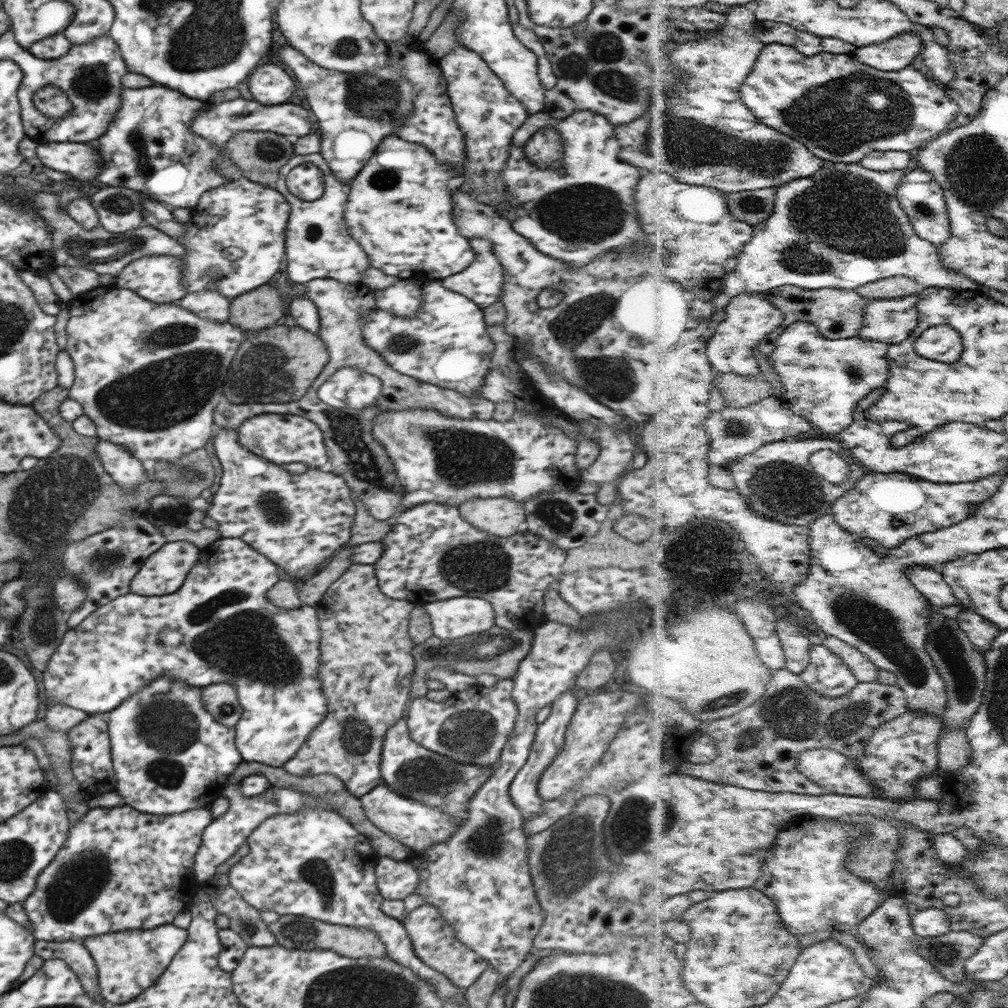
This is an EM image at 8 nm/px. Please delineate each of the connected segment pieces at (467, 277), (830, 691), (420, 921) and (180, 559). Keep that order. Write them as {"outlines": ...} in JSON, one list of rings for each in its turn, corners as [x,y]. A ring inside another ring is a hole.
{"outlines":[[[[469,238],[475,258],[473,262],[458,274],[440,279],[443,288],[466,296],[479,307],[500,302],[503,284],[501,263],[492,252],[490,240]]],[[[823,644],[811,648],[809,666],[800,676],[807,686],[815,690],[815,692],[836,699],[840,696],[849,695],[859,684],[858,678],[851,671],[850,665],[838,653],[834,653]]],[[[423,904],[409,912],[400,922],[411,941],[415,956],[429,968],[443,973],[455,986],[464,990],[471,986],[475,979],[485,970],[487,962],[478,958],[477,953],[461,944],[454,935],[450,924],[447,924],[430,904]]],[[[165,542],[143,561],[128,586],[129,593],[139,596],[163,596],[178,590],[190,568],[198,559],[199,549],[190,542]]]]}

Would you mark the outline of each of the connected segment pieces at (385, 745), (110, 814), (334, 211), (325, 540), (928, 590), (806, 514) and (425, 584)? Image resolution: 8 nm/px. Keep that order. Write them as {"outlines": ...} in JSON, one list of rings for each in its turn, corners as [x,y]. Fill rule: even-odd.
{"outlines":[[[[400,717],[383,736],[379,761],[379,772],[387,788],[405,796],[409,800],[418,800],[427,806],[440,808],[446,814],[460,816],[466,809],[470,797],[479,790],[484,780],[492,775],[495,766],[456,763],[439,753],[427,751],[409,739],[406,720]]],[[[121,804],[111,808],[92,808],[89,809],[81,819],[72,822],[67,831],[66,839],[62,847],[55,853],[51,862],[37,876],[37,883],[31,894],[22,900],[22,907],[30,922],[30,930],[34,940],[44,941],[78,941],[87,937],[102,935],[110,932],[147,930],[164,924],[169,924],[176,914],[187,909],[192,904],[192,898],[196,894],[198,884],[192,869],[194,856],[200,845],[200,836],[203,829],[212,821],[210,811],[203,808],[194,808],[185,812],[178,812],[174,815],[152,815],[137,812],[134,808]]],[[[314,153],[294,155],[286,164],[283,164],[283,166],[279,168],[278,177],[273,184],[273,189],[279,193],[279,195],[283,196],[285,202],[289,204],[289,216],[287,217],[286,227],[284,228],[284,259],[287,261],[287,266],[285,266],[287,278],[289,278],[291,282],[302,285],[307,281],[318,278],[331,278],[343,284],[363,285],[360,280],[362,279],[363,272],[370,267],[369,259],[367,259],[367,255],[357,244],[357,241],[351,238],[351,235],[347,232],[346,226],[344,225],[343,211],[349,196],[348,183],[338,180],[338,177],[329,171],[327,163],[323,161],[323,158],[318,153]],[[304,163],[313,164],[323,173],[324,188],[321,197],[311,202],[299,200],[299,198],[291,195],[291,193],[287,191],[285,184],[286,174],[295,168],[295,166]]],[[[219,428],[214,437],[213,448],[222,474],[219,489],[208,500],[210,504],[206,515],[217,523],[220,538],[239,537],[239,540],[276,564],[282,578],[292,581],[303,581],[313,575],[317,566],[348,542],[355,505],[350,490],[340,476],[318,468],[308,468],[297,475],[289,474],[279,465],[269,463],[239,446],[236,428]]],[[[915,565],[909,572],[911,582],[930,601],[933,609],[943,609],[947,606],[959,605],[958,598],[952,586],[944,579],[942,571],[935,567]]],[[[794,439],[778,440],[764,444],[758,451],[735,459],[727,464],[736,480],[736,489],[745,496],[752,509],[766,517],[799,526],[810,525],[820,516],[831,512],[835,502],[843,498],[846,492],[854,490],[866,475],[859,464],[851,464],[853,472],[841,484],[829,482],[815,472],[810,461],[811,455],[821,449],[833,449],[845,454],[845,447],[840,440],[829,439]]],[[[427,502],[399,512],[392,520],[393,527],[381,538],[384,549],[372,564],[379,590],[389,598],[407,599],[415,606],[423,606],[431,601],[470,596],[481,598],[491,604],[494,617],[507,630],[525,629],[531,631],[544,622],[542,614],[542,594],[547,586],[562,574],[565,551],[557,544],[551,544],[533,534],[526,527],[511,536],[487,534],[473,528],[459,514],[458,507]]]]}

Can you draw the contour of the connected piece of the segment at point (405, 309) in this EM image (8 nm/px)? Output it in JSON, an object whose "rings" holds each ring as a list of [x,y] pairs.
{"rings":[[[399,279],[385,288],[374,291],[377,309],[389,311],[394,317],[410,317],[422,305],[422,289],[410,279]]]}

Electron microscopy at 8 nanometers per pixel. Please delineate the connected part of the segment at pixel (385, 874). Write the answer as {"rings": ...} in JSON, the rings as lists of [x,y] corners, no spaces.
{"rings":[[[389,856],[376,858],[374,864],[375,885],[383,899],[402,900],[409,896],[419,884],[421,866],[410,861],[393,860]]]}

